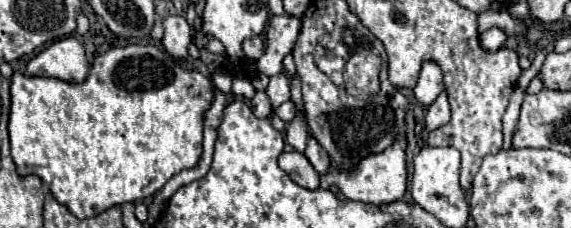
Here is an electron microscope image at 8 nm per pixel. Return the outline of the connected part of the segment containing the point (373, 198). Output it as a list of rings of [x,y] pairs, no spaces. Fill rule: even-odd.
[[[398,138],[398,142],[394,142],[394,146],[390,146],[390,150],[384,150],[382,154],[374,154],[374,158],[366,158],[366,162],[360,162],[358,170],[354,170],[354,174],[338,174],[338,170],[334,170],[334,166],[332,166],[326,176],[320,176],[320,182],[322,182],[320,186],[326,190],[330,186],[336,186],[348,200],[360,200],[364,204],[374,204],[374,206],[402,200],[402,196],[406,192],[404,148],[406,148],[406,142],[402,138]]]

